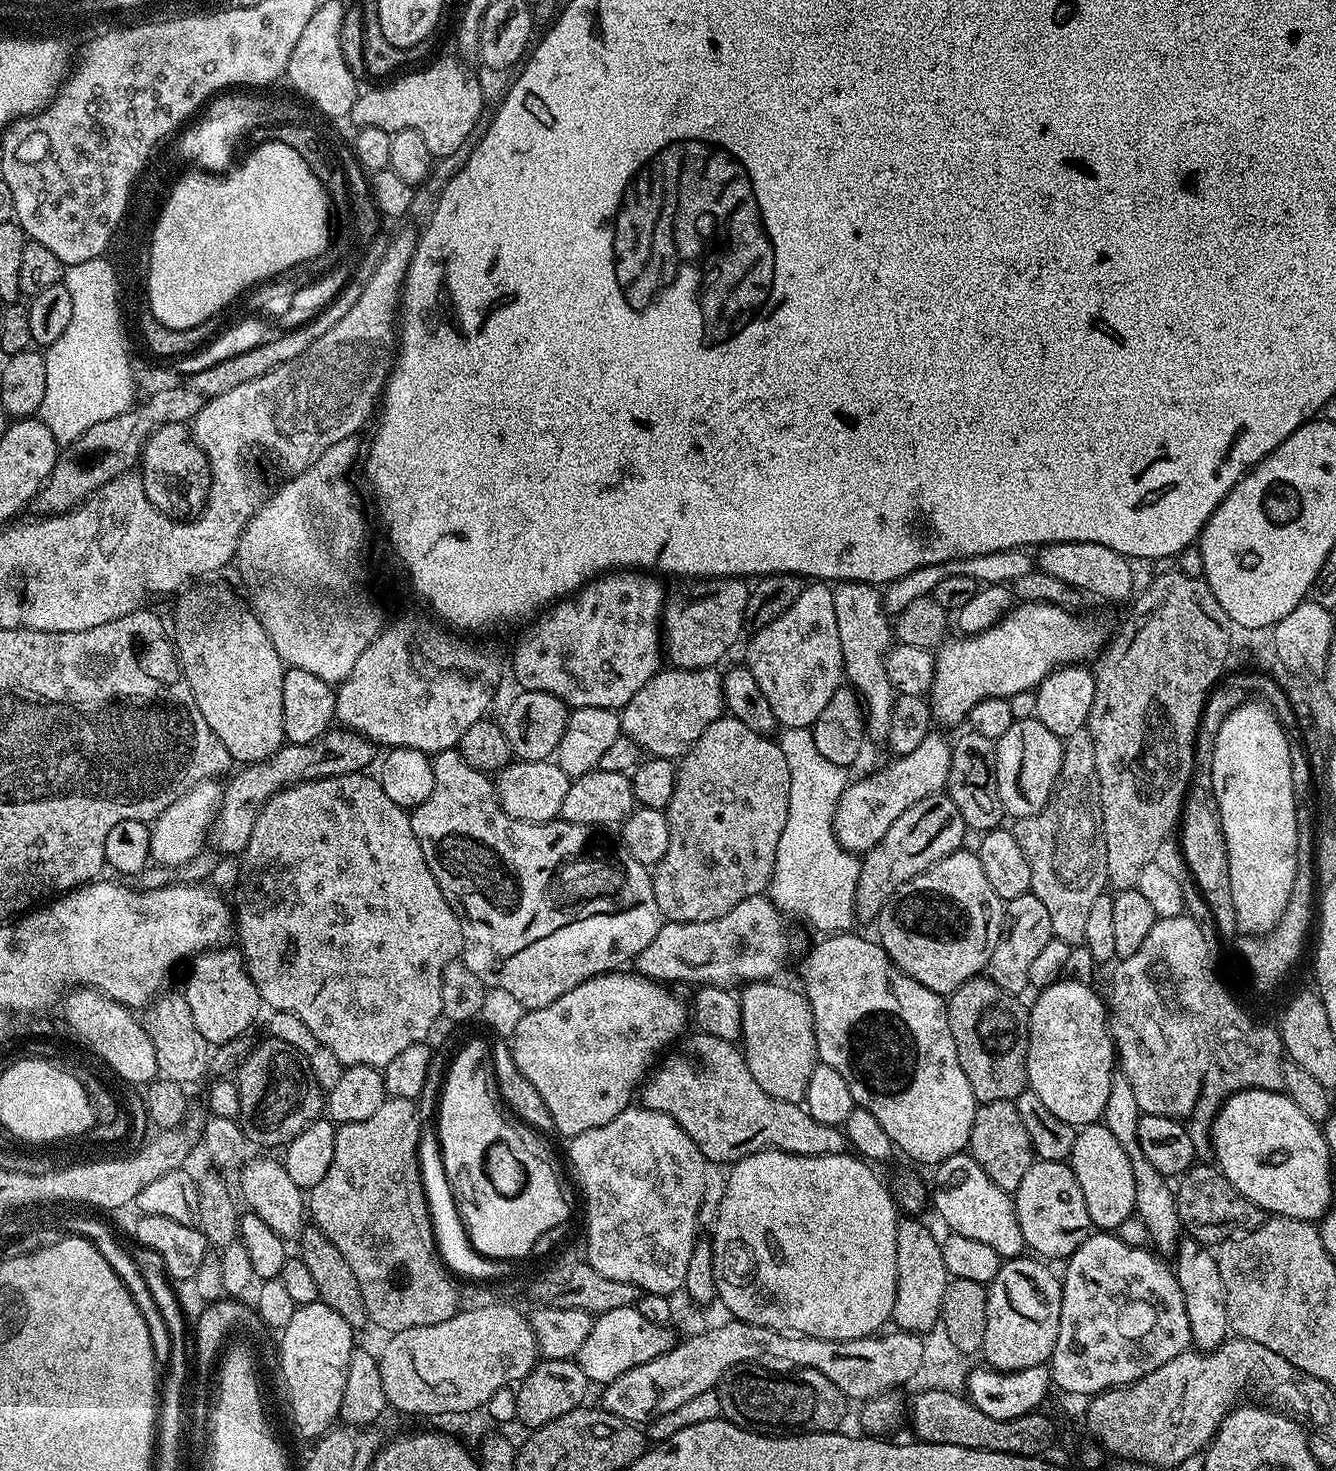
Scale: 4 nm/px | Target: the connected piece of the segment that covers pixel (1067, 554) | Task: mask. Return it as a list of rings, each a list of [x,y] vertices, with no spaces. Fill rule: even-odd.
[[[1058,542],[1043,545],[1037,552],[1040,553],[1035,553],[1034,564],[1039,571],[1061,579],[1080,593],[1097,596],[1100,600],[1125,601],[1133,595],[1132,587],[1136,584],[1132,577],[1133,565],[1129,557],[1110,550],[1110,546],[1098,546],[1098,542]]]

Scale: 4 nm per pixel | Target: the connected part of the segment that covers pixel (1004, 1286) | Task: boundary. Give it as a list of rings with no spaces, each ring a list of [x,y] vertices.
[[[1021,1254],[1005,1259],[992,1283],[987,1285],[986,1334],[982,1349],[987,1367],[997,1368],[999,1372],[1017,1372],[1051,1361],[1062,1314],[1062,1280],[1047,1267],[1051,1268],[1043,1259]]]

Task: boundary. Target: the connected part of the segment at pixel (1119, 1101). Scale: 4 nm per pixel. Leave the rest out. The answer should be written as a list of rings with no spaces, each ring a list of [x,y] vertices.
[[[1119,1074],[1113,1075],[1110,1095],[1106,1100],[1106,1110],[1102,1122],[1114,1135],[1114,1138],[1118,1139],[1126,1152],[1127,1158],[1130,1159],[1130,1168],[1134,1172],[1135,1213],[1146,1222],[1153,1249],[1162,1254],[1170,1254],[1175,1251],[1176,1245],[1179,1244],[1182,1236],[1175,1191],[1170,1185],[1169,1179],[1164,1177],[1160,1171],[1155,1170],[1154,1166],[1147,1161],[1146,1154],[1143,1153],[1142,1146],[1138,1143],[1137,1128],[1141,1115],[1140,1107],[1135,1101],[1134,1090],[1131,1089],[1126,1078]]]

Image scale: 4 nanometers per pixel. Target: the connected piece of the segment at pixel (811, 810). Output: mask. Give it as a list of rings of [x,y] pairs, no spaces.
[[[786,728],[779,733],[778,743],[782,754],[786,754],[786,766],[790,766],[790,810],[786,810],[786,826],[782,826],[782,838],[778,838],[778,854],[774,862],[774,874],[772,880],[766,889],[766,895],[779,912],[784,913],[785,917],[801,920],[804,924],[809,924],[812,928],[817,928],[820,934],[844,934],[849,931],[851,924],[857,923],[856,907],[854,906],[854,894],[858,890],[858,874],[860,873],[861,857],[854,852],[848,852],[845,848],[841,848],[838,838],[832,829],[832,819],[836,813],[838,806],[838,798],[842,798],[842,794],[847,790],[850,783],[849,769],[842,766],[834,766],[834,762],[821,754],[818,746],[814,746],[814,734],[811,728]]]

